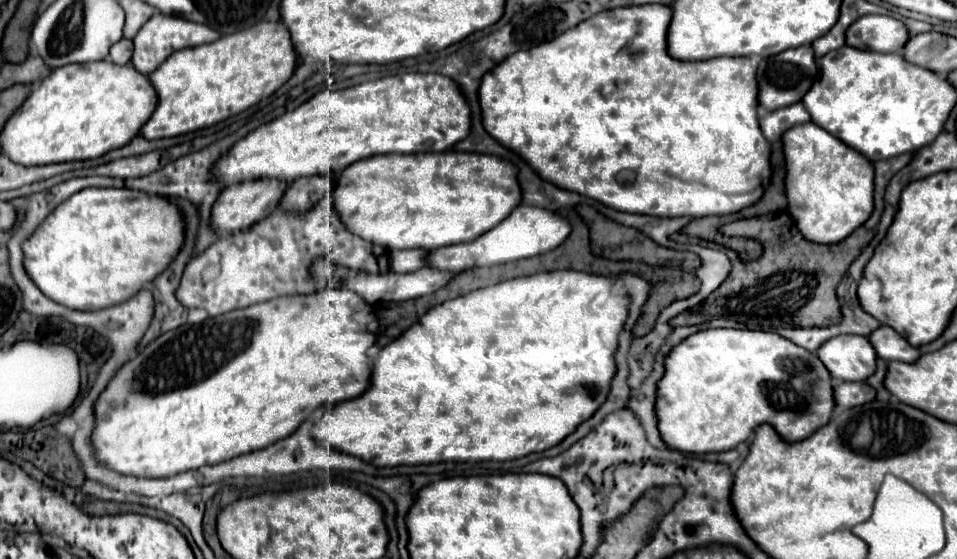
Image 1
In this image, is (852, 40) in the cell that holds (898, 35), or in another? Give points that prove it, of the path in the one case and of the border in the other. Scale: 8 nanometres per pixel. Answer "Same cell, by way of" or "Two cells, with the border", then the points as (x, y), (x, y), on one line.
Same cell, by way of (875, 43)

